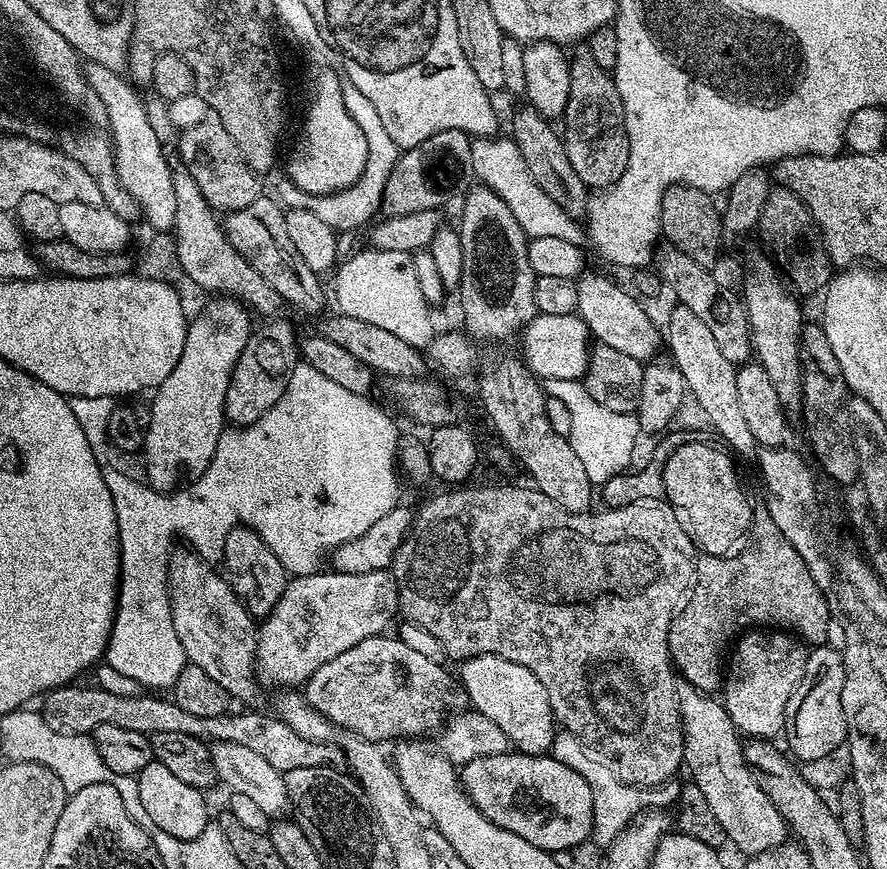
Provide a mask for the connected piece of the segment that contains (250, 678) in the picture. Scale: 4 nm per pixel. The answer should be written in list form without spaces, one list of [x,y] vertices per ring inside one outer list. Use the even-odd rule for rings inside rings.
[[[180,546],[168,557],[168,597],[170,610],[174,618],[174,630],[178,634],[178,642],[182,642],[182,650],[188,656],[188,663],[202,666],[222,690],[228,692],[233,701],[252,700],[258,689],[256,674],[256,637],[258,624],[254,617],[248,613],[239,596],[236,595],[232,585],[219,571],[215,572],[213,565],[203,560],[197,552],[187,546]]]

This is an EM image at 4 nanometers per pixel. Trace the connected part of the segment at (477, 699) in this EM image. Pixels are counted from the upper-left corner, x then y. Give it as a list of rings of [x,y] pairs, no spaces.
[[[494,654],[475,656],[463,661],[459,668],[458,679],[471,707],[496,723],[515,751],[525,752],[527,756],[543,756],[551,749],[558,724],[552,714],[546,686],[534,678],[529,668]]]

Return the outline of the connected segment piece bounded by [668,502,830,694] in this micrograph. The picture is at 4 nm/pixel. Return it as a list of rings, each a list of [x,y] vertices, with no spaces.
[[[764,502],[753,503],[752,525],[746,543],[739,551],[731,556],[700,554],[696,557],[696,589],[668,631],[668,655],[672,658],[672,667],[679,679],[700,692],[719,693],[726,653],[745,630],[783,630],[803,640],[808,646],[824,646],[830,640],[830,613],[826,598],[822,590],[818,590],[814,578],[810,578],[810,570],[806,570],[806,562],[802,562],[802,554],[798,554],[798,550],[786,542],[786,534],[774,526],[774,518],[770,518],[768,505]]]

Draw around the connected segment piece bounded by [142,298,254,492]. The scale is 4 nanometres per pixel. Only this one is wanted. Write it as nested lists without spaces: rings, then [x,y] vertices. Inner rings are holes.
[[[235,298],[209,300],[212,301],[205,306],[204,313],[189,323],[178,366],[174,366],[170,378],[151,393],[152,409],[148,416],[146,412],[142,457],[148,471],[147,483],[158,492],[175,492],[198,479],[206,466],[210,466],[218,438],[226,427],[227,387],[239,355],[254,331],[253,317],[241,301]]]

